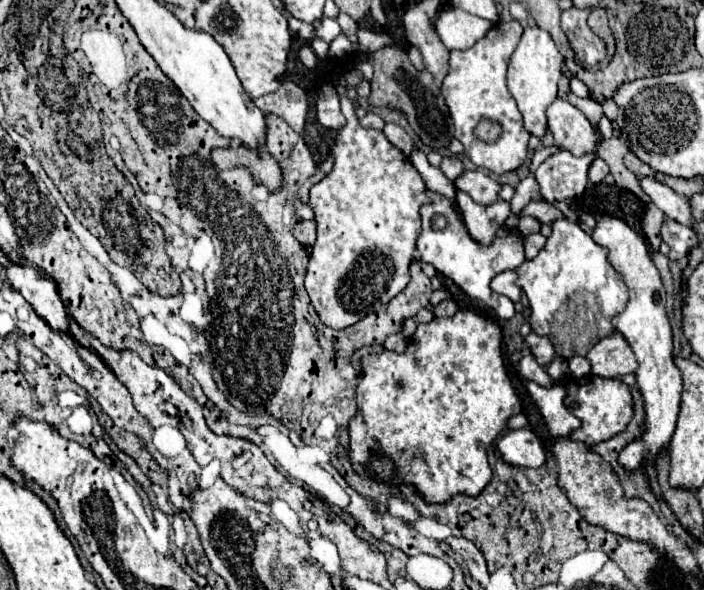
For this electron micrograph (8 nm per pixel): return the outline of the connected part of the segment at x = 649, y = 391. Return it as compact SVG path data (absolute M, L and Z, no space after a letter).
M598 213L596 215L596 227L592 229L592 239L603 247L608 247L608 261L616 269L616 273L622 277L630 291L628 305L622 313L618 313L612 323L616 331L624 335L628 345L632 347L636 359L638 359L638 387L646 403L646 419L642 425L642 437L632 441L618 457L618 461L624 465L626 471L634 471L638 467L654 467L658 453L666 447L666 443L672 439L676 417L680 411L680 393L682 393L682 377L678 367L672 359L672 329L666 315L666 291L662 285L662 279L658 275L658 269L654 267L650 259L650 251L646 247L646 241L642 235L638 235L634 229L630 229L622 219Z

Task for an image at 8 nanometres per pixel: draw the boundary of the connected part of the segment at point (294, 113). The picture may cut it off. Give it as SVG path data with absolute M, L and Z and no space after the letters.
M292 81L284 83L276 93L262 95L262 97L254 99L254 103L266 115L274 113L274 115L282 117L294 131L298 131L298 133L304 131L306 113L308 113L308 95L296 83L292 83Z

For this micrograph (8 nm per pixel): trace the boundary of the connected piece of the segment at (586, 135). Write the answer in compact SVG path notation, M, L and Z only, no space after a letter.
M556 99L548 107L548 129L552 131L556 145L568 149L572 155L580 157L596 149L596 131L586 115L566 99Z

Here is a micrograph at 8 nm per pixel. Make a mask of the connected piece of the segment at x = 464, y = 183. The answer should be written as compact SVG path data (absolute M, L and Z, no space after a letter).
M480 169L464 171L464 175L454 181L454 185L456 185L456 189L466 191L476 203L480 203L484 207L498 201L498 193L502 187L496 179L492 179L490 175L486 175Z

